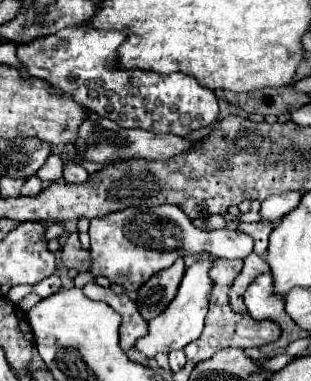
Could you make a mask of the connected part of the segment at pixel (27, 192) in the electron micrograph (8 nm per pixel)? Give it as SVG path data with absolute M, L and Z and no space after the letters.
M30 176L30 178L26 180L26 184L22 186L20 194L22 194L22 196L36 196L40 190L42 190L40 178L38 178L38 176Z

